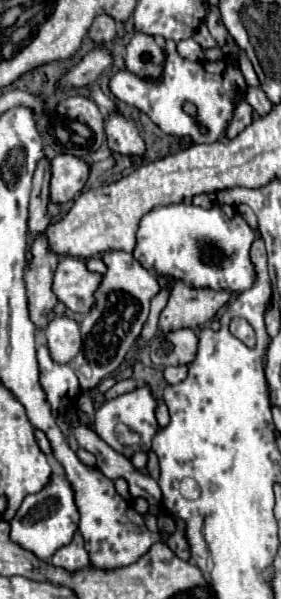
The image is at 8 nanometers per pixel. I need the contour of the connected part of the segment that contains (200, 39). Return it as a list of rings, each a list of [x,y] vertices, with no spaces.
[[[200,24],[198,26],[198,30],[196,30],[196,34],[192,36],[202,48],[214,48],[216,46],[216,40],[210,36],[210,32],[208,32],[208,28],[204,26],[204,24]]]

